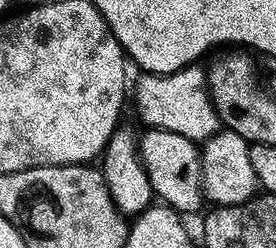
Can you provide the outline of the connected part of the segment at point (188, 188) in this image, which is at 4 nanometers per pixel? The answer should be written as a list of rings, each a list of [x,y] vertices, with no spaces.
[[[148,128],[138,136],[139,156],[149,176],[153,193],[167,207],[175,208],[181,214],[201,211],[200,203],[205,203],[204,184],[200,180],[201,149],[197,141],[186,138],[182,134],[174,134],[170,130]]]

